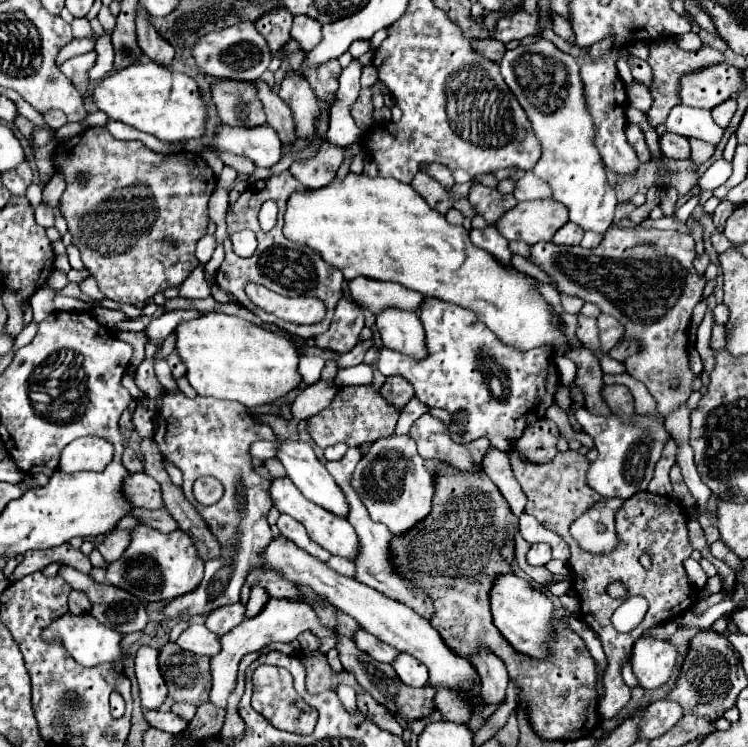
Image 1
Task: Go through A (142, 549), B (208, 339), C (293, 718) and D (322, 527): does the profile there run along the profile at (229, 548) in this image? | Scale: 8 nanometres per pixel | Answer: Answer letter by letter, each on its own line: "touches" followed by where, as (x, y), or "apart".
A: touches (191, 591)
B: touches (224, 399)
C: apart
D: touches (270, 493)

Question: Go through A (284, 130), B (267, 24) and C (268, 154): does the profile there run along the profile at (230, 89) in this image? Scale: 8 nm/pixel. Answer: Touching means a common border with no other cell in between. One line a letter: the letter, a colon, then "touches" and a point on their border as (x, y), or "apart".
A: touches (260, 101)
B: apart
C: touches (243, 126)

